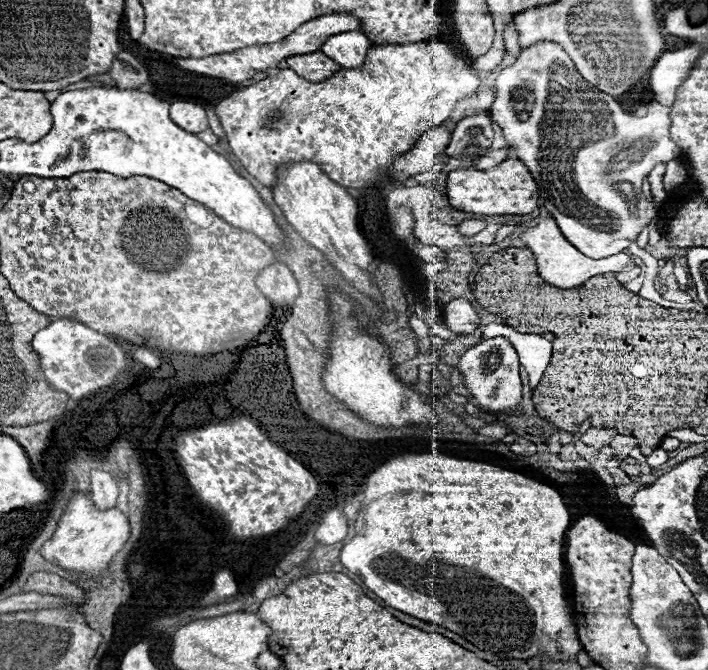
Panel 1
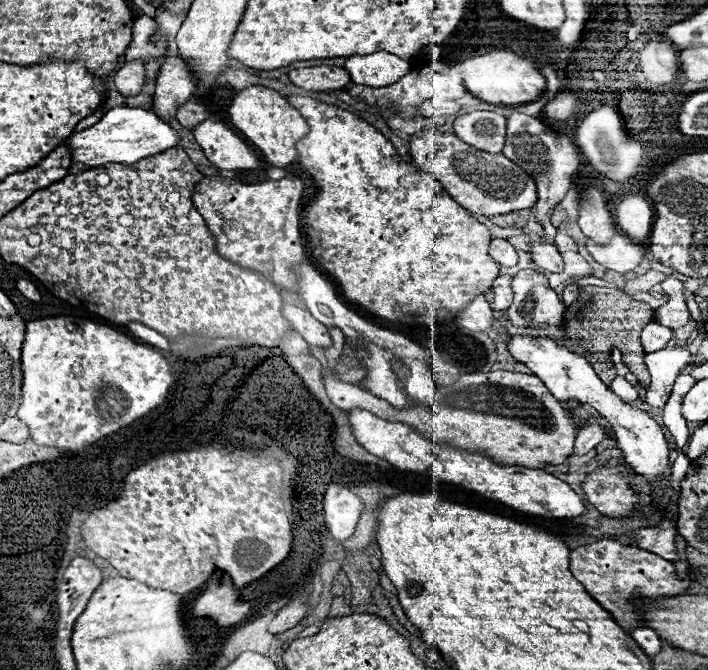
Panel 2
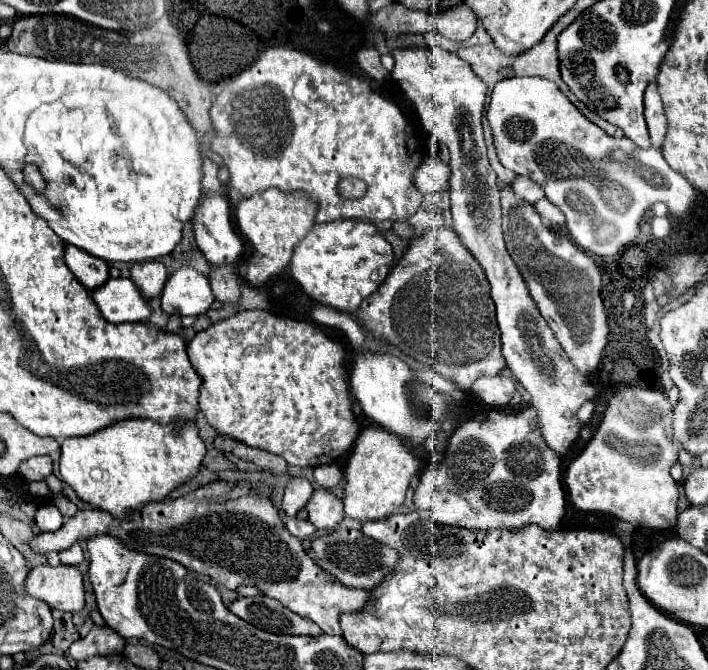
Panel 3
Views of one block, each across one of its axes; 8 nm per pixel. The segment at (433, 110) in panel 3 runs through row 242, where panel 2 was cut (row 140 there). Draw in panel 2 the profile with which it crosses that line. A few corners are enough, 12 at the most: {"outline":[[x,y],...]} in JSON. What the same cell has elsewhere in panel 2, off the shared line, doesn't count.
{"outline":[[470,112],[454,134],[478,150],[504,148],[506,116]]}

